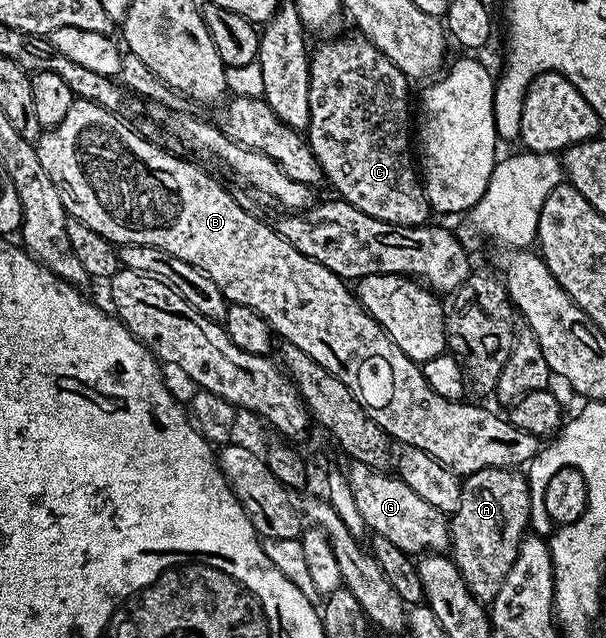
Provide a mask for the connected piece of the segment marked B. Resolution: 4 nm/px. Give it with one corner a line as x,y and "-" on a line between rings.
76,99
76,101
73,103
73,107
69,107
69,115
65,115
65,119
61,122
60,125
55,126
54,129
46,130
38,138
37,141
37,148
39,151
39,158
41,159
41,167
45,167
45,175
49,175
49,179
53,179
53,183
56,185
57,188
59,188
59,194
61,195
61,199
63,200
63,206
67,209
67,215
68,217
75,217
77,218
81,223
85,223
85,227
89,227
93,231
97,231
97,235
101,235
106,241
111,242
112,245
118,247
120,245
128,245
129,243
141,243
142,245
148,245
149,247
157,247
161,251
169,251
169,255
177,255
177,259
185,259
185,263
193,263
193,267
197,267
204,273
205,275
209,275
209,279
213,279
213,283
217,283
217,287
221,291
221,295
225,300
227,300
228,303
233,305
244,305
245,307
249,307
253,311
257,311
257,315
261,315
263,318
266,319
267,324
271,326
272,330
276,334
279,333
284,342
287,342
289,344
292,344
293,347
300,348
301,351
305,353
305,355
309,355
310,359
315,360
317,363
321,365
321,367
325,368
326,371
329,371
329,373
333,376
336,376
337,379
342,381
342,383
345,383
345,387
349,389
349,391
352,392
352,395
356,397
356,399
360,402
360,404
363,405
363,410
374,420
377,424
380,425
380,427
384,430
384,432
387,433
387,435
394,439
396,442
399,440
399,443
402,443
403,445
412,445
413,447
417,447
421,451
425,451
429,455
433,455
433,459
437,459
442,463
442,465
447,466
448,469
452,469
453,472
460,474
460,475
466,475
469,473
476,473
477,471
481,471
482,469
514,469
516,467
523,467
526,466
530,461
535,458
536,453
539,452
541,448
541,441
540,438
534,437
532,433
526,433
525,431
521,431
510,419
508,419
506,416
498,417
495,413
490,413
487,409
482,409
479,405
466,405
466,400
460,399
458,401
450,401
449,399
445,399
441,395
437,395
437,391
433,391
433,387
429,387
429,383
425,379
425,375
423,374
423,370
421,368
420,362
414,361
413,359
409,359
409,355
405,355
405,351
401,351
401,347
397,347
397,343
393,343
393,339
389,339
389,335
383,330
379,324
375,322
374,319
367,314
366,311
363,309
363,304
359,302
359,298
355,296
354,292
349,288
348,282
344,280
344,278
338,277
336,273
333,271
329,271
325,267
321,267
321,263
317,263
313,259
309,259
305,255
301,255
301,251
297,251
292,247
292,245
289,244
289,242
284,239
281,234
276,231
274,228
271,229
267,225
262,225
261,222
258,221
257,218
254,217
254,212
242,209
240,205
237,204
237,202
234,199
234,196
230,192
226,193
225,190
223,190
223,185
219,181
214,181
213,178
210,177
209,174
206,173
203,169
198,169
197,166
194,165
191,161
182,161
179,157
174,157
173,154
170,153
167,149
158,149
157,146
155,146
156,142
154,140
148,139
138,128
130,129
128,122
124,120
124,118
121,118
117,116
115,113
109,112
105,107
101,107
97,103
93,103
92,101
81,101

